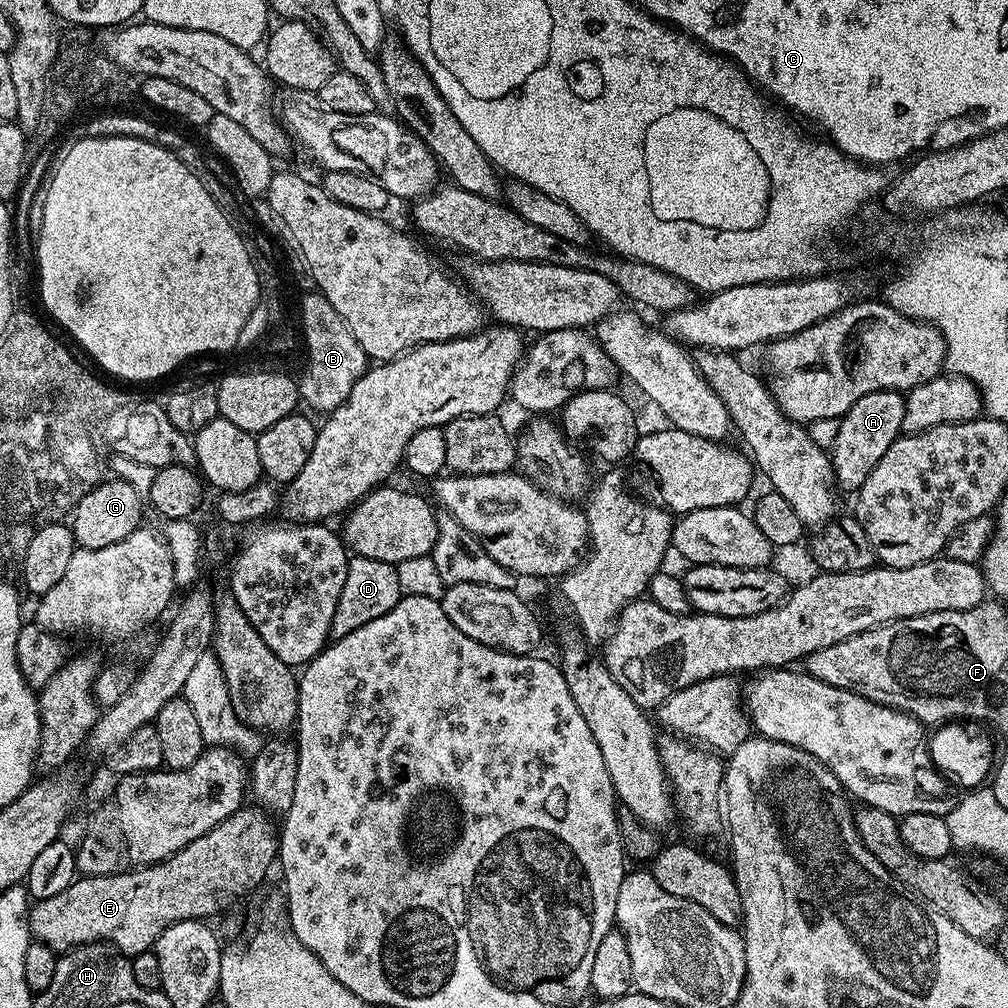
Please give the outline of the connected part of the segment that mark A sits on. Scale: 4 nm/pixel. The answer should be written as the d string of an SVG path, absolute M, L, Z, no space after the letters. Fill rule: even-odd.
M871 392L858 398L858 402L854 402L854 406L850 406L850 410L839 417L840 426L830 455L832 472L836 476L835 487L841 493L852 494L859 490L870 470L878 466L882 454L886 454L886 450L890 450L892 443L901 436L904 397L903 392Z

